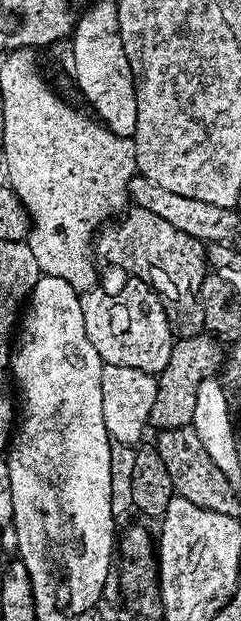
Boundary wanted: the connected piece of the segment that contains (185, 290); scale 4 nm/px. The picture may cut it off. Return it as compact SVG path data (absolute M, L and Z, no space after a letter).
M132 206L118 223L119 227L113 228L112 231L104 230L98 236L98 258L108 259L113 266L120 267L121 270L127 271L125 273L141 278L149 284L159 295L175 337L188 339L204 334L205 313L199 294L203 278L209 273L205 243L181 232L180 229L175 229L163 217L137 206Z

